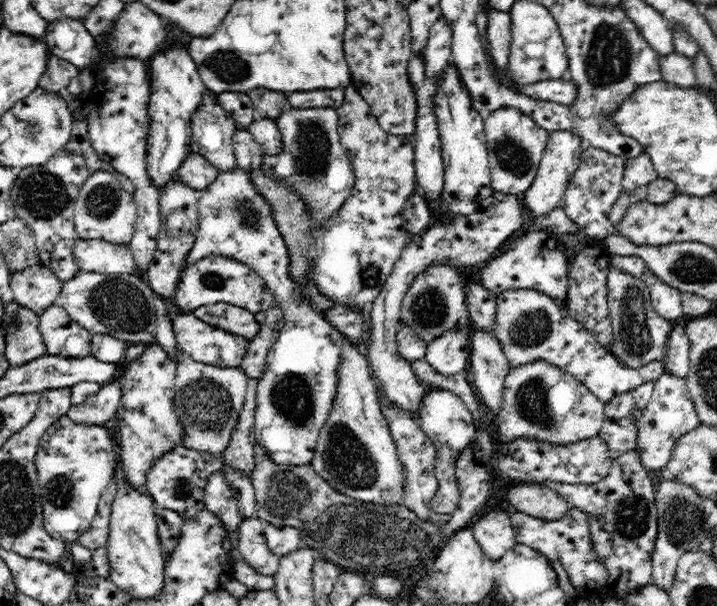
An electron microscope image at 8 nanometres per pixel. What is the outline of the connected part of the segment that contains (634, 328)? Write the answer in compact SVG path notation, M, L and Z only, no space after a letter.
M610 267L607 274L608 306L613 335L610 352L626 368L640 368L653 360L662 361L667 351L672 321L659 315L651 303L648 285L637 276Z

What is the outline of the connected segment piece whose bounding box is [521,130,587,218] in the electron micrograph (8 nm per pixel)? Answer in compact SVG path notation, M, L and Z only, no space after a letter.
M553 131L550 133L548 144L544 149L542 160L534 178L534 182L523 192L522 205L532 218L548 214L561 204L566 187L570 183L572 174L576 172L580 164L582 151L587 147L586 140L574 135L572 131Z

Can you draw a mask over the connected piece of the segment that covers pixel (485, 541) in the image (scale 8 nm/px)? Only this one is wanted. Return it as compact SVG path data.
M492 510L471 524L484 555L495 562L517 543L509 515L507 511Z

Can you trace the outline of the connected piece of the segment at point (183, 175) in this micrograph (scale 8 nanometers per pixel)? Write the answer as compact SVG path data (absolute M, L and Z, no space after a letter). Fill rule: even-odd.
M192 150L179 167L176 179L194 190L201 191L215 182L219 174L218 169L210 164L205 156Z

